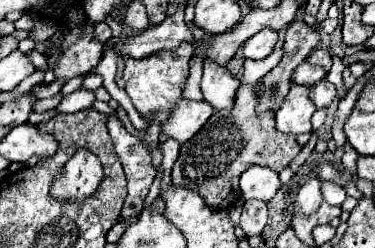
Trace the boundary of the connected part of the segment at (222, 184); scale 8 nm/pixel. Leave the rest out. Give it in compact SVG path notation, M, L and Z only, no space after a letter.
M241 83L239 91L237 91L235 107L231 111L215 111L211 115L211 119L203 125L203 129L199 129L193 139L189 139L187 143L181 145L179 157L173 165L175 187L187 187L187 189L199 191L199 195L203 195L203 199L209 207L227 209L239 199L239 177L243 171L247 171L253 165L263 165L263 167L269 167L279 173L295 159L295 155L301 151L301 147L295 141L295 135L279 133L275 129L275 115L271 115L271 113L257 115L255 113L257 101L259 101L259 83L257 85L243 85Z

